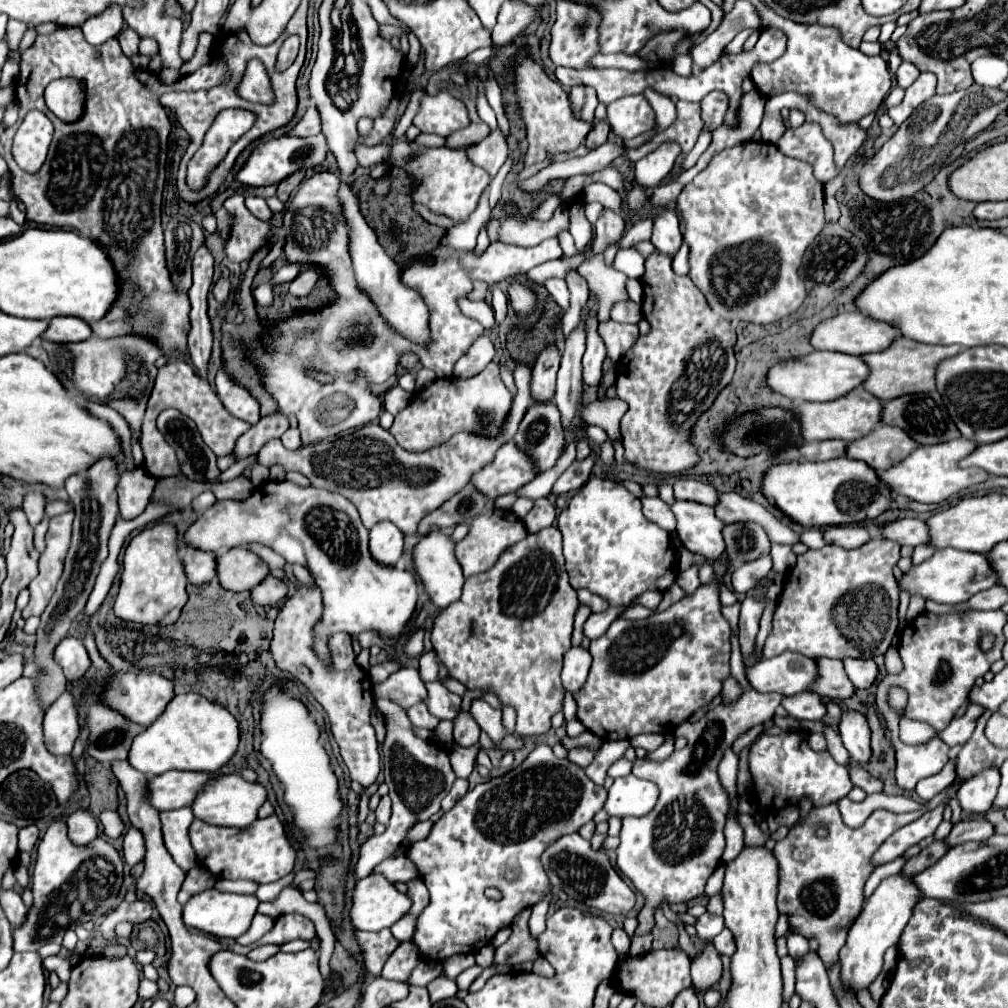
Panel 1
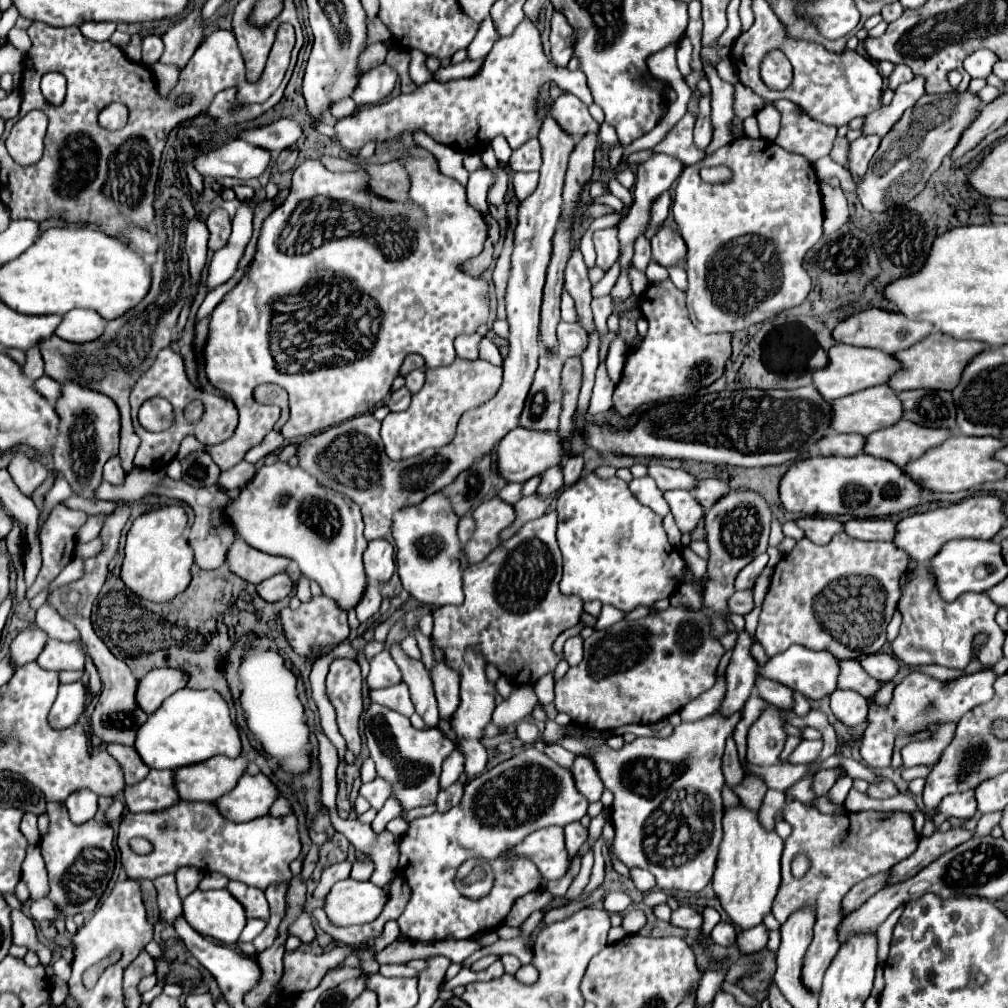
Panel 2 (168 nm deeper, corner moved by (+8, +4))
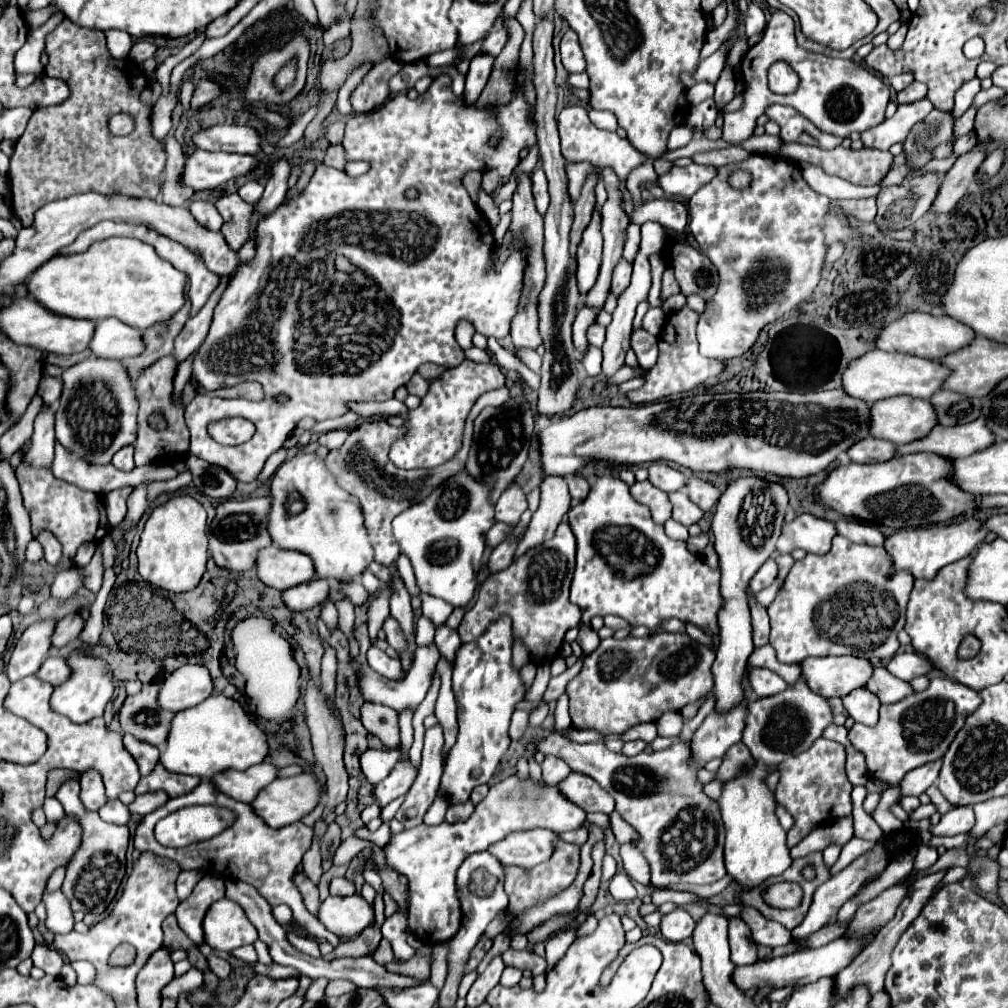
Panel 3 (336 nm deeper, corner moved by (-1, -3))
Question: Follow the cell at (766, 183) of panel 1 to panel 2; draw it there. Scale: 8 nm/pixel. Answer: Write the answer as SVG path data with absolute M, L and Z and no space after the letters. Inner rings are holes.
M736 138L730 146L722 146L710 154L710 158L684 168L676 184L672 216L688 248L688 308L694 312L698 320L694 326L702 334L744 330L806 300L810 292L810 276L802 268L802 260L810 246L822 236L824 216L818 176L812 164L800 154L786 152L764 138ZM702 166L726 166L730 168L732 178L720 184L706 184L698 176Z

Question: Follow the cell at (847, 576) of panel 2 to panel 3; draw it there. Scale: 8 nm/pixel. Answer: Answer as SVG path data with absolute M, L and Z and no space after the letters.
M837 535L827 555L807 555L795 561L783 587L769 605L771 647L781 663L801 663L807 657L859 655L867 659L887 659L899 649L897 633L905 625L905 607L913 589L911 573L895 573L891 557L883 547L859 545Z

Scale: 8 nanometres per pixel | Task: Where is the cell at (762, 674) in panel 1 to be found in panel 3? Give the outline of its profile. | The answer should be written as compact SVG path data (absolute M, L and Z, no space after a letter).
M811 657L801 663L801 675L807 679L807 685L831 699L845 697L853 689L865 687L873 675L873 665L865 657Z

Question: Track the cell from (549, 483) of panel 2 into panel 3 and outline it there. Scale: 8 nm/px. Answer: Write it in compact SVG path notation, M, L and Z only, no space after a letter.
M549 476L541 483L541 505L533 513L529 527L517 545L515 559L555 535L555 529L571 507L571 495L564 479L563 476Z

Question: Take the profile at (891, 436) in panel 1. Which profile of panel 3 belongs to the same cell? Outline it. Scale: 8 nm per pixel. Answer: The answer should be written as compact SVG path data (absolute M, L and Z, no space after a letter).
M979 417L971 423L955 427L937 425L925 439L897 447L897 455L925 451L925 453L939 453L949 459L959 459L969 457L975 451L983 451L993 443L995 435L989 431L985 417Z

